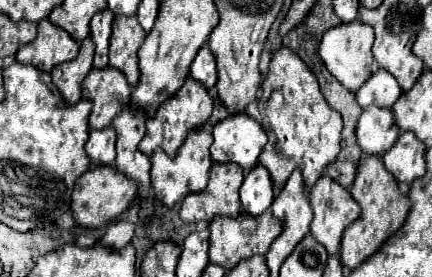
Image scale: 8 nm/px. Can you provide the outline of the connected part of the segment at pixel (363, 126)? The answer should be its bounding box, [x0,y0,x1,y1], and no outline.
[356,107,400,155]

